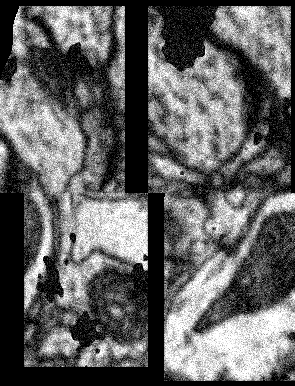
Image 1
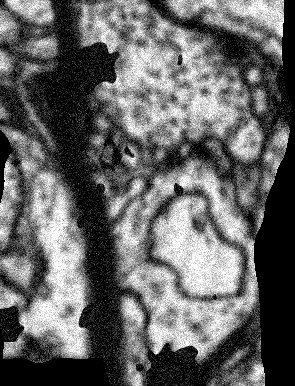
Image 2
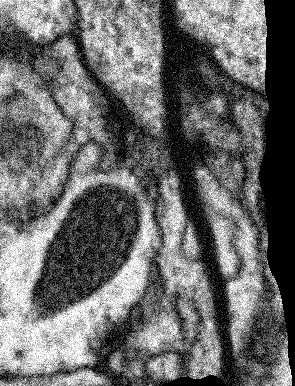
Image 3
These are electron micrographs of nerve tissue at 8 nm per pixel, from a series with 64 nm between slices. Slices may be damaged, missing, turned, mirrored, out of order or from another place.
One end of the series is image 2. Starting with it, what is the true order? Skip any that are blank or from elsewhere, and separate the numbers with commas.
2, 3, 1

